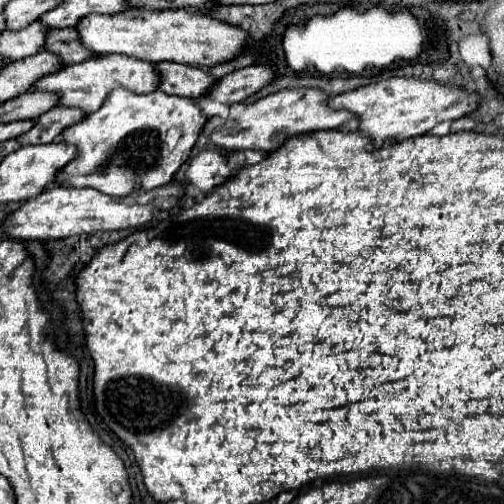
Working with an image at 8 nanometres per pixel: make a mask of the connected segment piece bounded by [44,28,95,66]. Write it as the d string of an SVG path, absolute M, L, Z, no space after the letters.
M74 28L48 30L44 50L56 54L64 66L83 62L95 55L94 52L86 50L86 48L78 42L78 34L76 34Z

